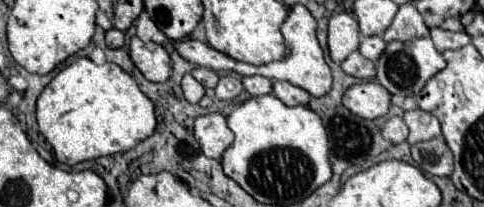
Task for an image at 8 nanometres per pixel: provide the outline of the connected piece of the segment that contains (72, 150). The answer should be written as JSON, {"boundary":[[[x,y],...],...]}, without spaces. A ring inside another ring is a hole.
{"boundary":[[[77,58],[71,66],[61,70],[41,92],[37,100],[37,124],[47,143],[63,164],[79,164],[101,156],[111,156],[135,148],[143,138],[149,138],[157,126],[153,102],[139,90],[137,82],[117,64],[105,62],[97,66],[89,58]]]}

